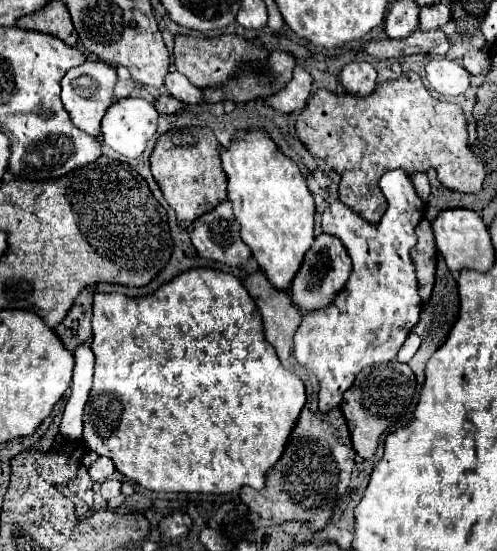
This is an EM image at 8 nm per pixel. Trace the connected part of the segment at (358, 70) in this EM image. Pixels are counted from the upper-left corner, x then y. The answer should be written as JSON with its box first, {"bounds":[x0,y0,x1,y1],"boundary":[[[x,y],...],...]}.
{"bounds":[339,62,377,98],"boundary":[[[349,62],[341,70],[339,82],[347,94],[365,98],[365,94],[373,94],[377,88],[377,72],[369,62]]]}

